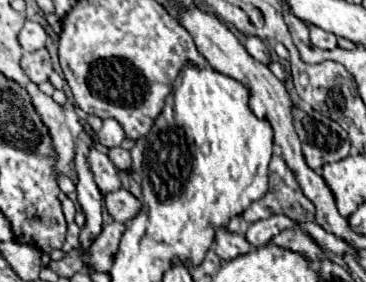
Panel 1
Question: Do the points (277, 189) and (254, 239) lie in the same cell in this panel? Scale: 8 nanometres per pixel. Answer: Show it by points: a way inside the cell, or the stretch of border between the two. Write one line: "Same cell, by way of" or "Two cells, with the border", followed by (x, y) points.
Two cells, with the border (247, 224), (257, 222), (258, 220), (270, 218), (270, 216), (275, 215), (284, 215), (299, 223)

